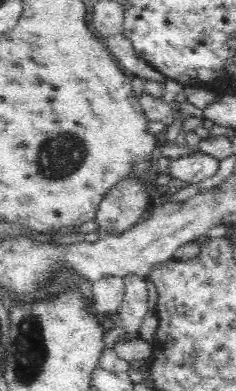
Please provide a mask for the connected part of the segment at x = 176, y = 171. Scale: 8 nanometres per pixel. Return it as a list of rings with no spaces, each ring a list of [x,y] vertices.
[[[198,152],[182,158],[172,158],[167,174],[187,183],[200,183],[214,176],[220,168],[220,159]]]

